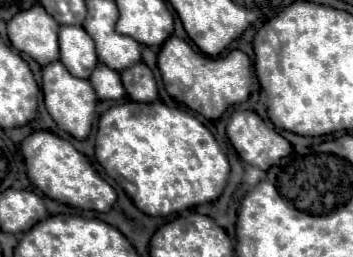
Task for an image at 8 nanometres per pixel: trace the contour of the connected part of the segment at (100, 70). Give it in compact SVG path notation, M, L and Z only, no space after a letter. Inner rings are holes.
M97 64L89 82L93 84L99 100L121 100L125 96L125 88L115 70L105 64Z

